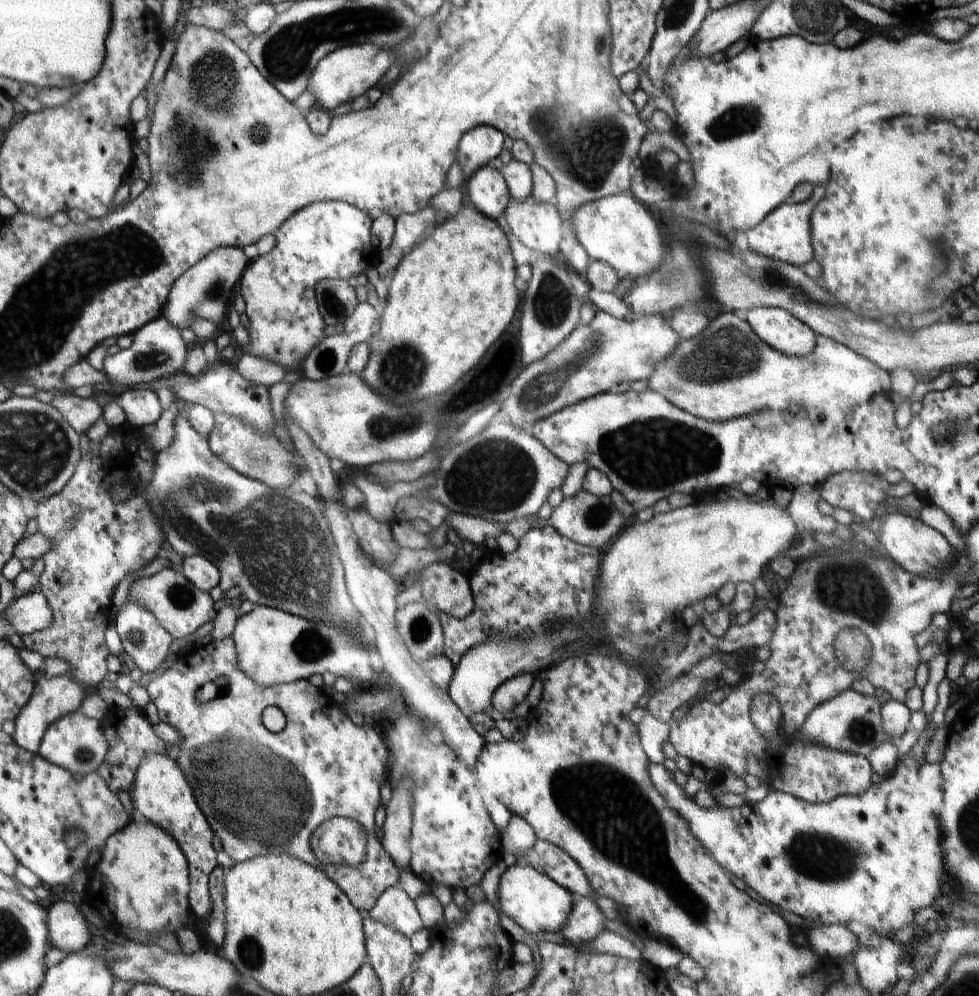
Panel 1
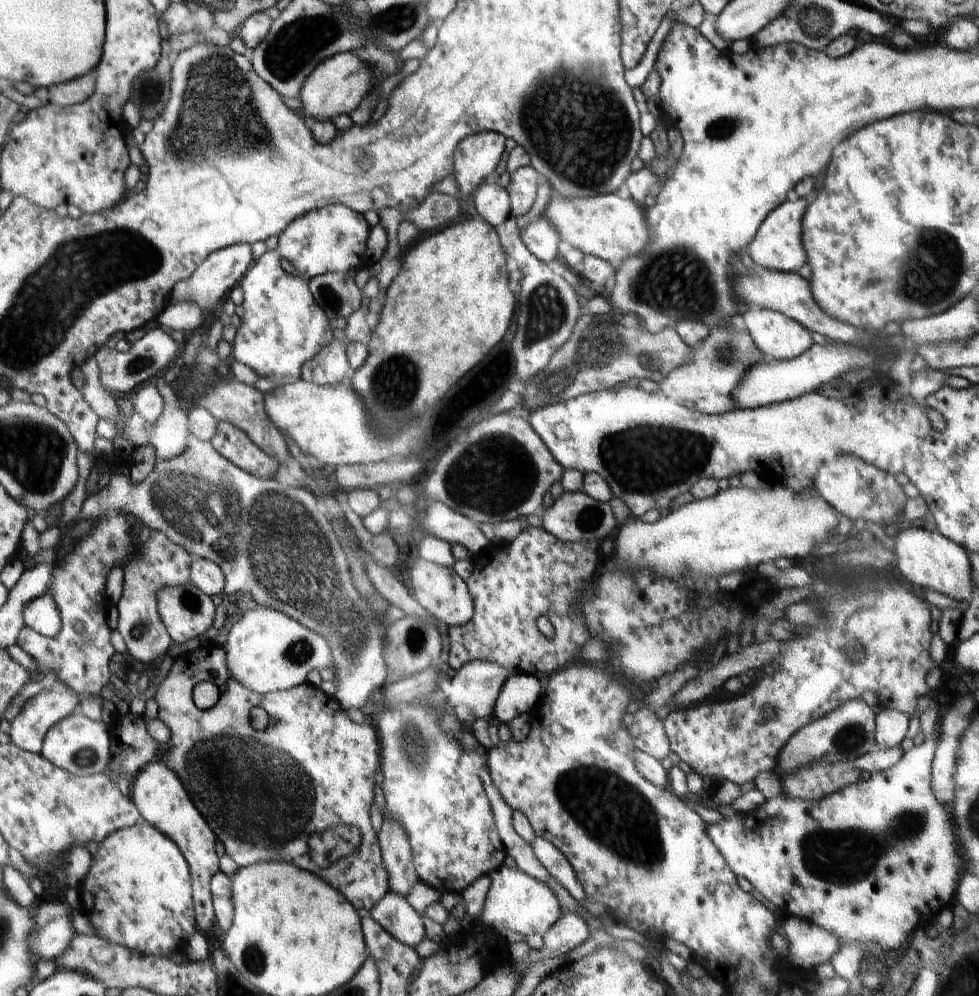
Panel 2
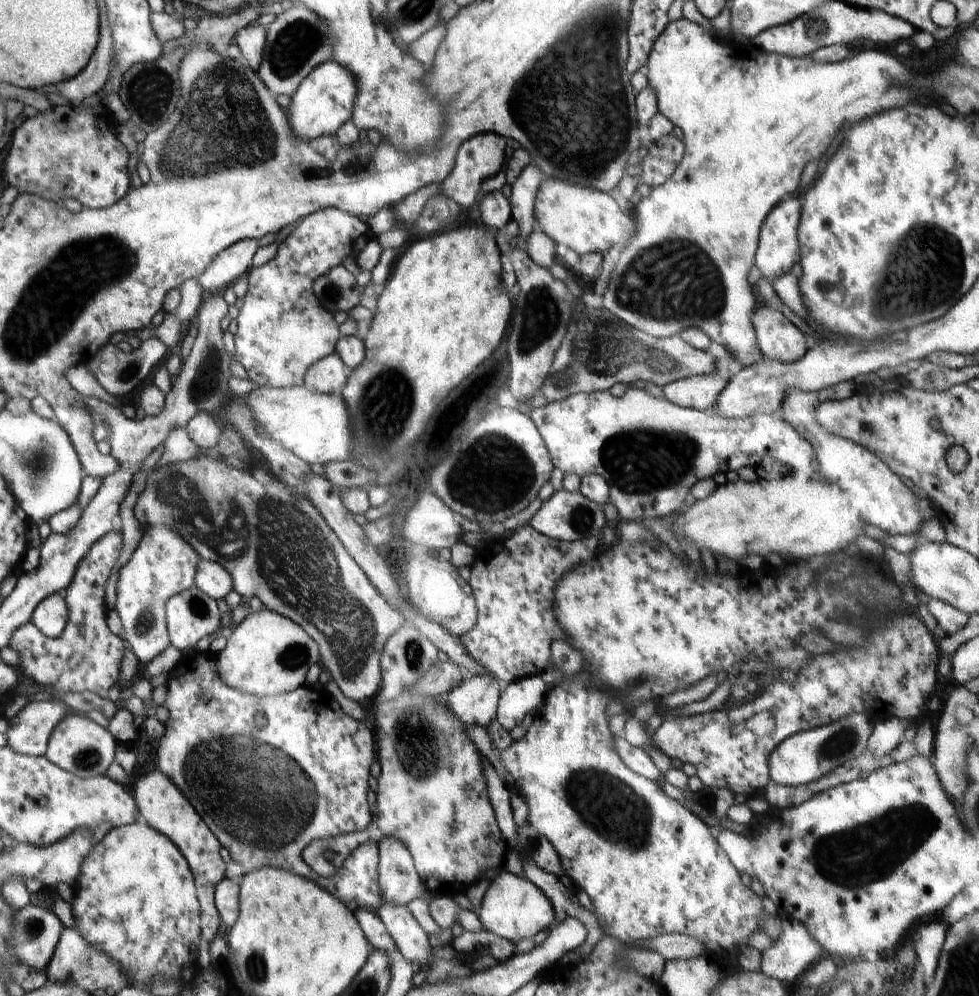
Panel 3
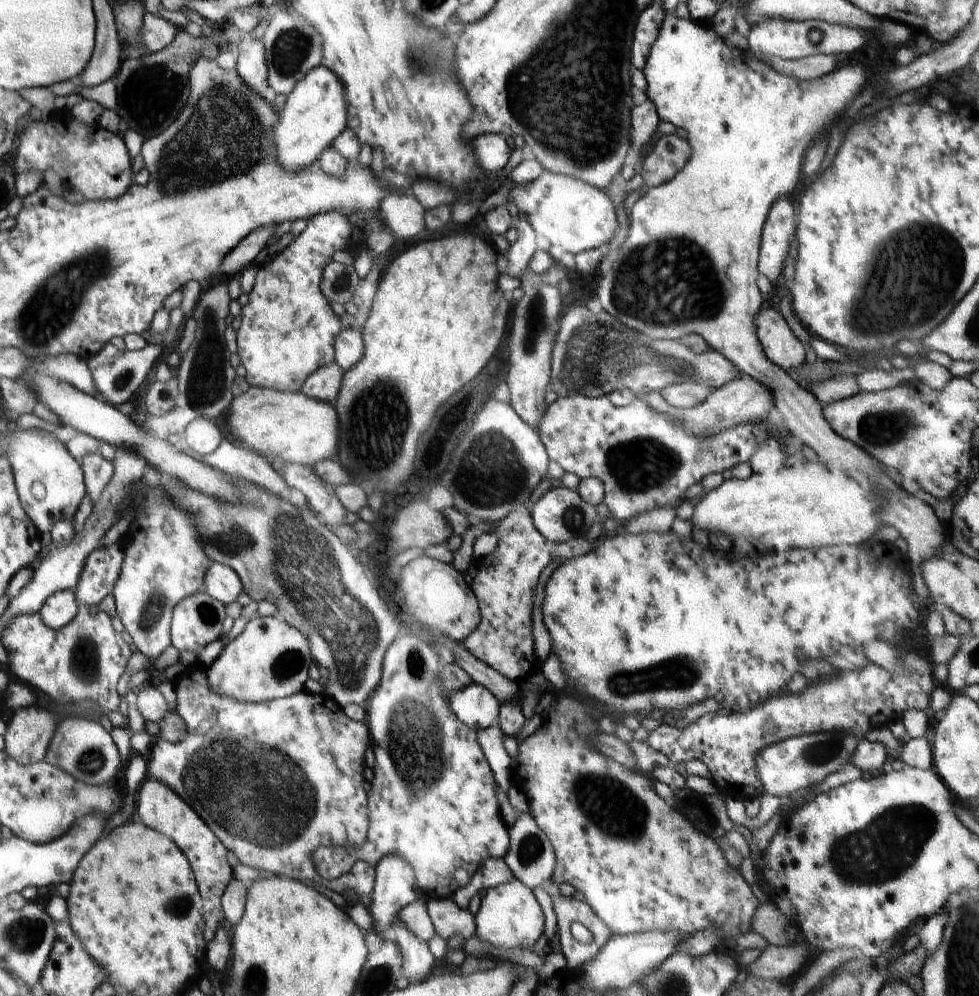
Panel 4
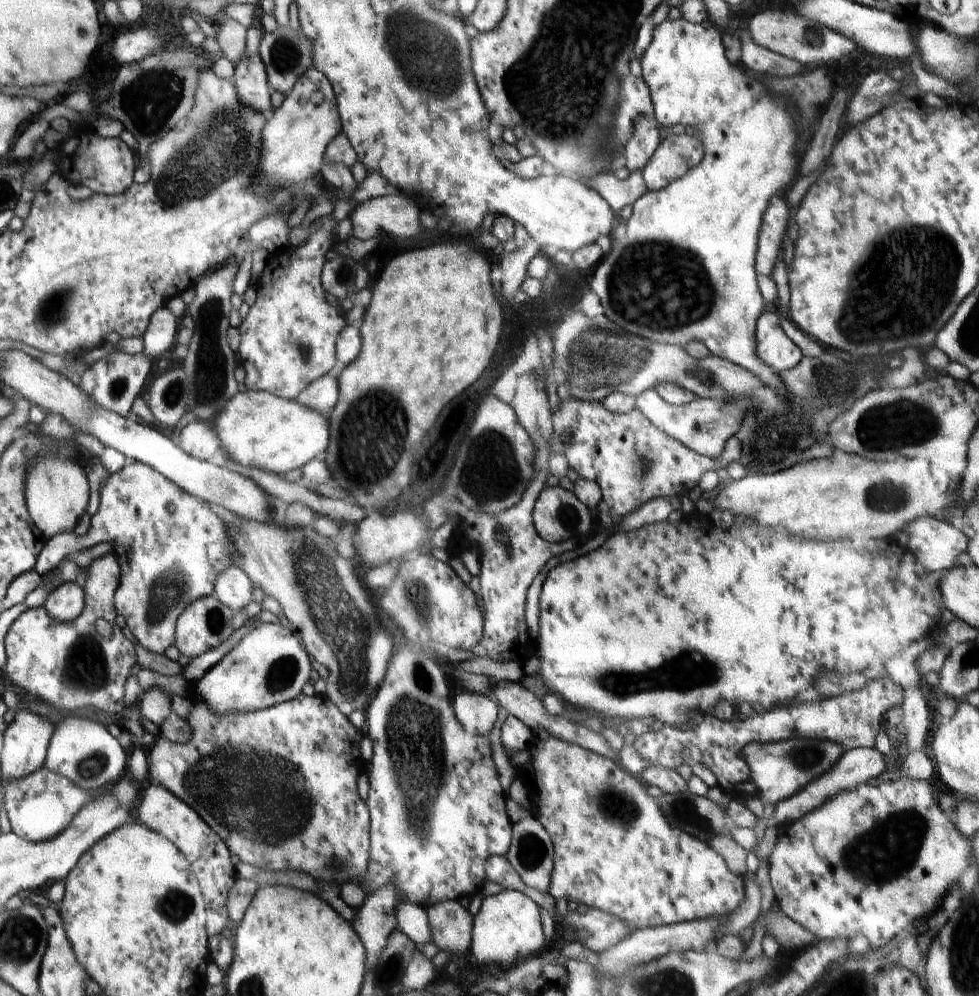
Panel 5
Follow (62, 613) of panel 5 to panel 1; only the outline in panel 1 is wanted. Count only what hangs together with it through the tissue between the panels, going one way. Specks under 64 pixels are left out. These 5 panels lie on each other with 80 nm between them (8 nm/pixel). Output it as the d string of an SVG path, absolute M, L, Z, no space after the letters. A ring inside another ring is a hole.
M36 589L15 598L1 616L16 628L20 636L31 635L52 624L52 610L46 598Z

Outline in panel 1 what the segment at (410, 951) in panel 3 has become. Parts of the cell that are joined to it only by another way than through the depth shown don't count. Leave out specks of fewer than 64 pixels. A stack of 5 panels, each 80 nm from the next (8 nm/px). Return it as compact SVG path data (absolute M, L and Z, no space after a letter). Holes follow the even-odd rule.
M397 886L386 889L369 913L374 920L404 934L408 940L426 927L415 902Z

